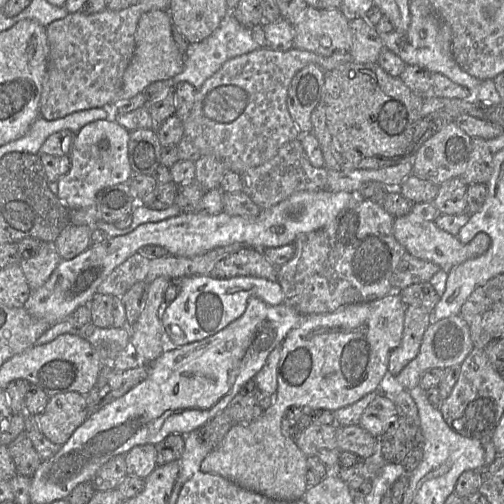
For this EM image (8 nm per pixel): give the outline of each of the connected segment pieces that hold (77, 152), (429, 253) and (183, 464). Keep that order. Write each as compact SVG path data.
M112 117L87 124L76 133L69 154L71 167L57 181L57 196L70 211L83 210L96 214L97 193L106 187L129 181L133 174L128 155L129 133Z
M412 214L394 219L393 234L412 256L432 262L441 270L446 271L467 260L483 255L491 245L491 239L486 233L478 233L469 243L463 244L457 236L440 229L434 221L427 221Z
M199 431L190 432L185 436L185 448L179 460L180 470L176 483L181 487L197 472L200 471L204 458L211 452L202 440Z

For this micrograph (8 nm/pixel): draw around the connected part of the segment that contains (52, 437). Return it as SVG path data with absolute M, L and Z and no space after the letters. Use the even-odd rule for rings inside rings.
M66 392L50 397L37 419L44 436L52 443L63 446L88 417L86 396Z

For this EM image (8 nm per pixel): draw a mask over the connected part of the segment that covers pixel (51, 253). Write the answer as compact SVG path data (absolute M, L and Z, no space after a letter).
M42 242L35 256L22 259L20 267L31 291L42 287L61 261L54 242Z

